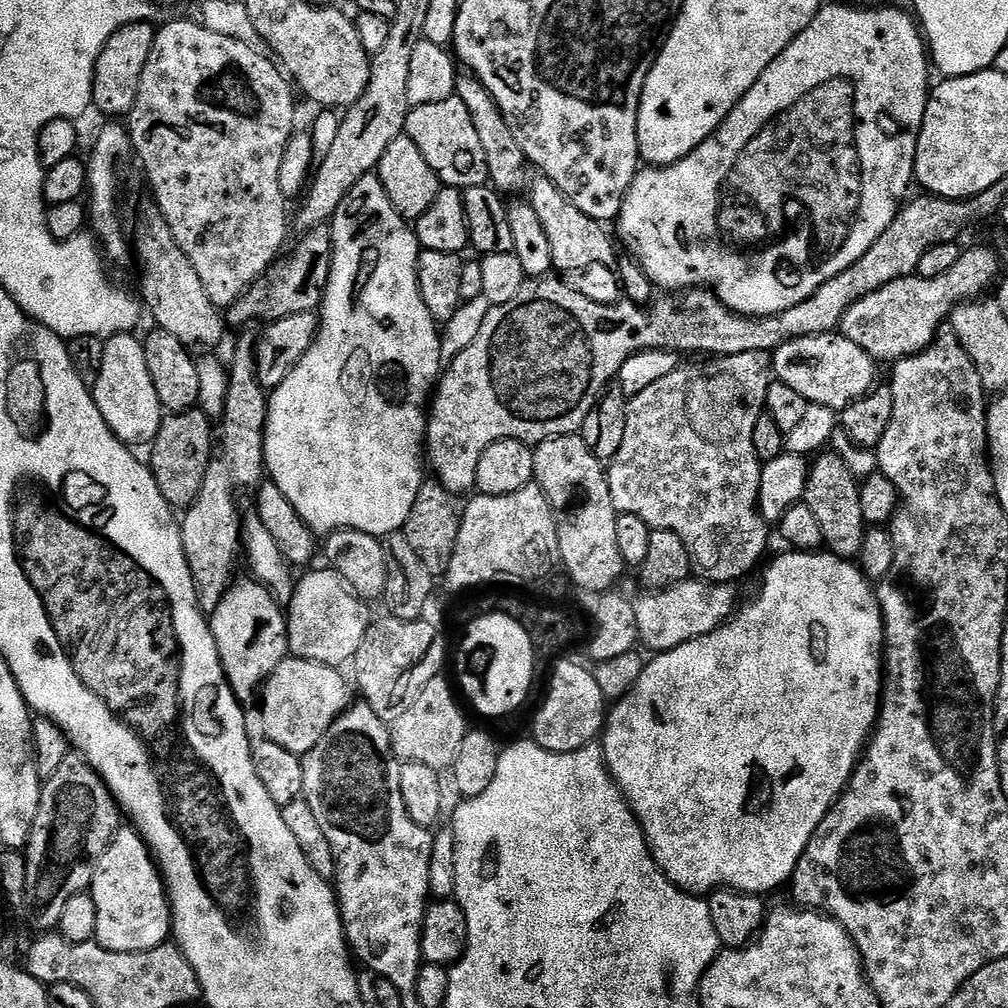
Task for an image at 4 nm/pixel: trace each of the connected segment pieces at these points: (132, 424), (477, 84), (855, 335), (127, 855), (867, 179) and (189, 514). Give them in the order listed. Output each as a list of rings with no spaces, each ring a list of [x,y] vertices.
[[[136,334],[110,336],[104,340],[105,353],[97,380],[91,387],[92,397],[106,418],[106,426],[123,444],[151,445],[165,418],[164,407],[158,402],[158,390],[150,379],[150,370],[146,366],[146,350],[141,337]]]
[[[460,74],[456,78],[455,96],[466,105],[466,110],[470,110],[470,119],[474,122],[474,130],[478,130],[478,138],[484,144],[491,187],[501,194],[523,193],[526,188],[524,168],[529,167],[528,159],[522,154],[522,146],[518,146],[518,138],[514,138],[510,126],[506,126],[506,118],[502,118],[502,110],[498,110],[498,102],[494,102],[490,90],[486,90],[486,86],[482,86],[482,82],[477,76]]]
[[[965,247],[958,262],[946,274],[938,274],[938,278],[907,276],[890,282],[890,286],[882,286],[882,290],[874,290],[874,294],[866,294],[862,302],[854,302],[846,310],[838,331],[877,362],[903,360],[926,350],[954,309],[968,300],[981,299],[987,293],[984,291],[997,283],[996,275],[1001,272],[1000,257],[991,247]]]
[[[121,827],[110,842],[106,854],[98,858],[90,895],[94,898],[94,907],[98,909],[95,943],[102,945],[106,950],[141,952],[142,950],[154,950],[159,944],[169,943],[173,930],[172,905],[168,902],[168,889],[164,887],[164,878],[160,875],[160,869],[156,867],[152,851],[135,827]]]
[[[844,2],[825,3],[810,26],[806,26],[806,30],[802,30],[802,34],[798,34],[798,38],[794,38],[794,42],[766,66],[762,78],[758,78],[738,106],[730,110],[715,134],[676,164],[644,166],[637,171],[618,217],[620,236],[628,243],[627,251],[643,266],[657,289],[714,290],[725,306],[745,318],[778,314],[790,310],[790,306],[798,306],[798,302],[806,302],[806,298],[830,282],[830,278],[838,278],[842,270],[854,266],[854,262],[858,262],[858,258],[886,234],[886,226],[894,222],[905,203],[908,187],[914,184],[916,147],[928,105],[928,68],[930,72],[926,41],[917,21],[907,11],[893,6],[849,8]]]
[[[240,340],[236,353],[227,369],[229,393],[226,406],[218,424],[218,455],[206,470],[198,498],[183,513],[180,533],[186,562],[194,578],[200,606],[205,613],[212,613],[218,602],[228,593],[237,575],[236,563],[242,560],[241,523],[242,511],[236,505],[239,488],[255,489],[265,479],[264,427],[268,421],[269,393],[260,384],[256,373],[256,350],[253,341]]]

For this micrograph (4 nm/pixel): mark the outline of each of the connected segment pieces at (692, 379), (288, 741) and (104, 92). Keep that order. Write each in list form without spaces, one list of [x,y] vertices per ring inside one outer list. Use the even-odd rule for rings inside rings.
[[[755,352],[754,354],[738,354],[737,356],[722,356],[709,359],[704,364],[692,364],[681,366],[666,378],[658,382],[648,384],[642,394],[631,397],[628,401],[628,413],[626,414],[626,434],[622,441],[618,454],[607,465],[608,485],[610,486],[610,498],[614,502],[617,513],[634,514],[634,518],[642,518],[648,527],[655,530],[670,530],[682,538],[682,546],[690,554],[692,563],[692,576],[701,580],[707,580],[709,584],[730,584],[735,585],[736,580],[743,578],[747,572],[752,572],[756,568],[756,563],[760,559],[765,559],[764,551],[768,548],[768,528],[769,525],[760,517],[760,470],[762,462],[754,454],[754,425],[760,416],[765,415],[766,394],[772,385],[774,373],[772,371],[772,358],[769,353]]]
[[[297,656],[283,660],[262,689],[264,705],[260,708],[260,720],[264,723],[263,735],[267,740],[301,758],[318,747],[333,722],[350,706],[348,684],[342,673],[340,668]]]
[[[139,20],[122,26],[102,46],[102,54],[98,54],[98,62],[94,66],[94,82],[92,83],[92,108],[100,111],[104,118],[124,118],[131,112],[138,98],[138,82],[142,82],[142,70],[146,70],[146,62],[150,58],[150,50],[154,46],[157,25]]]

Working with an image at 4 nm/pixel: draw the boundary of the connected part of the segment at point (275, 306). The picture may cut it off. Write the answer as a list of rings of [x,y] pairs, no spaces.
[[[319,224],[317,228],[303,233],[299,237],[296,249],[292,252],[292,257],[288,254],[281,255],[276,263],[271,264],[260,276],[246,289],[241,296],[232,303],[226,310],[226,320],[229,325],[236,328],[244,328],[247,324],[252,324],[255,320],[264,320],[271,322],[281,320],[290,314],[306,314],[307,312],[316,312],[324,302],[324,291],[328,286],[328,279],[332,273],[332,230],[328,224]]]

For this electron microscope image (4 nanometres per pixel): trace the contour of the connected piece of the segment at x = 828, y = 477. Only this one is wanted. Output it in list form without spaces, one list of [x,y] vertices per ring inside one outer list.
[[[825,451],[811,461],[803,503],[810,506],[810,511],[818,518],[818,526],[822,526],[823,547],[838,558],[855,561],[862,550],[866,531],[862,518],[860,484],[843,458],[834,451]]]

